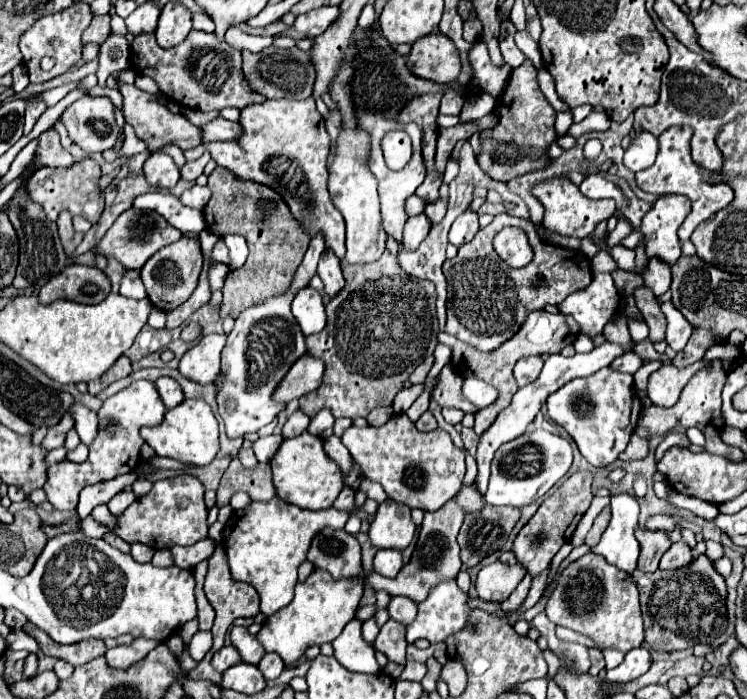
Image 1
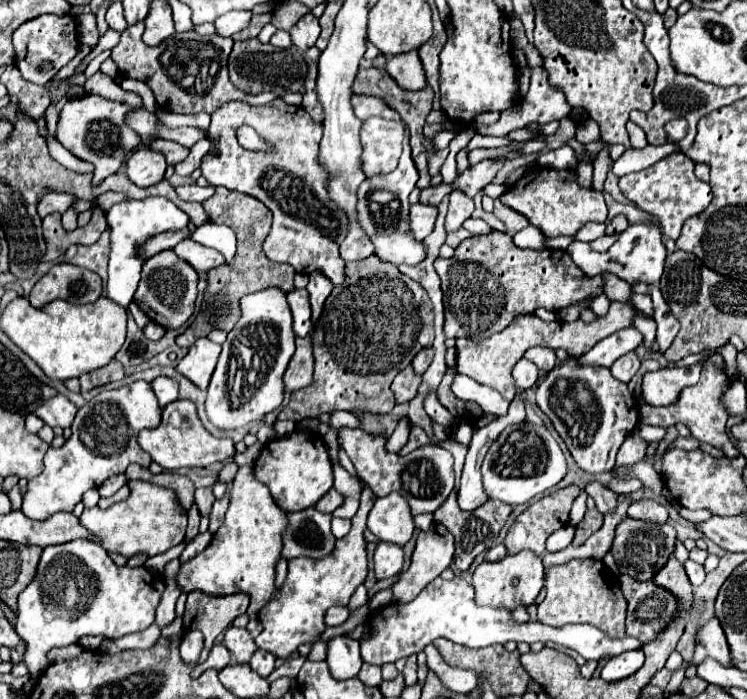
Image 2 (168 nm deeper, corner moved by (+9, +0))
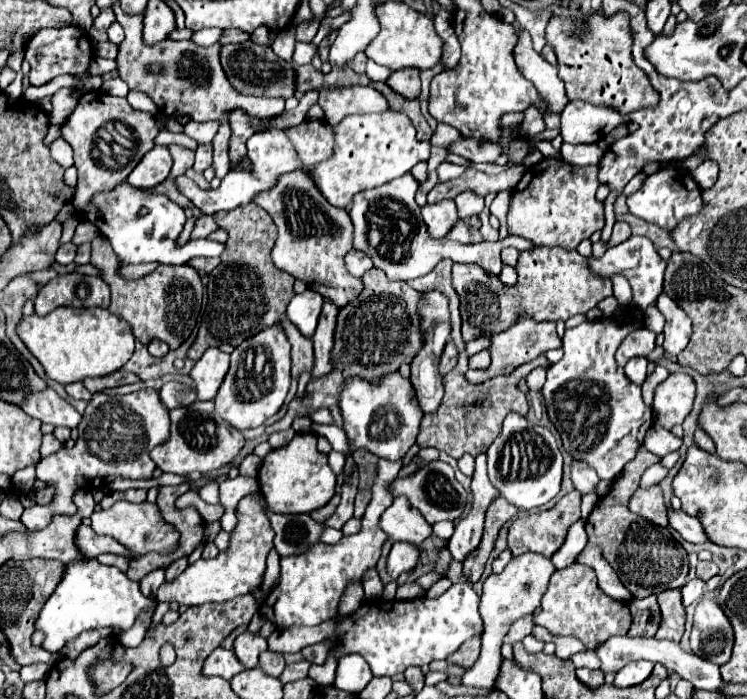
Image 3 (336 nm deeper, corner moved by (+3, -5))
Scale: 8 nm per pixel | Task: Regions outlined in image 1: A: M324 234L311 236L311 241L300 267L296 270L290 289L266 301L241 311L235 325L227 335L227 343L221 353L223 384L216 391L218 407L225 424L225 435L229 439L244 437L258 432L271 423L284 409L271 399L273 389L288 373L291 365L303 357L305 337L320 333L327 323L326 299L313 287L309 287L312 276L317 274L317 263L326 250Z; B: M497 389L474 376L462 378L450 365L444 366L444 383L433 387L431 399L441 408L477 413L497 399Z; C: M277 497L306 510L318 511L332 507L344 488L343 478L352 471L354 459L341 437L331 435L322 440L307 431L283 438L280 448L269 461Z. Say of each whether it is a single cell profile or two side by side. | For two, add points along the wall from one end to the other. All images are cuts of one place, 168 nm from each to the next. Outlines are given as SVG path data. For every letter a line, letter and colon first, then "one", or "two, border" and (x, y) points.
A: two, border (308, 286), (304, 286), (293, 297), (290, 304), (291, 313), (305, 336)
B: two, border (464, 378), (460, 392), (477, 409)
C: two, border (323, 440), (323, 450), (337, 464), (343, 477)

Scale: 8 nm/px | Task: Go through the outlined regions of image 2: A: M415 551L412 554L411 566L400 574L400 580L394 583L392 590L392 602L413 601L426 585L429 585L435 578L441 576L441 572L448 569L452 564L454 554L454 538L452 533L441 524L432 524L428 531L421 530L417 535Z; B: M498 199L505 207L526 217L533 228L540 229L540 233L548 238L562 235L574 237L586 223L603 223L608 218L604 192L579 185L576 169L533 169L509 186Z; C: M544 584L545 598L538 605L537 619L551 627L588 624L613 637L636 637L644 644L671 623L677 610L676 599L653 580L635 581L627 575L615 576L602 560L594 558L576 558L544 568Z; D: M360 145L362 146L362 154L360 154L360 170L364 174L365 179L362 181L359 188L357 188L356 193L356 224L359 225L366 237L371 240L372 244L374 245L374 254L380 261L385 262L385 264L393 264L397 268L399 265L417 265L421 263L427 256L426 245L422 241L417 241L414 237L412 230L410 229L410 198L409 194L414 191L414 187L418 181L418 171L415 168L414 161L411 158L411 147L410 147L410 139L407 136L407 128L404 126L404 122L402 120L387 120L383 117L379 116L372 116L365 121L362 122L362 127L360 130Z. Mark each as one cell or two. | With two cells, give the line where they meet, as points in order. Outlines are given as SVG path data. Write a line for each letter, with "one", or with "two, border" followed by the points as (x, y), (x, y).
A: one
B: one
C: two, border (619, 577), (617, 582), (627, 604), (625, 612), (626, 635)
D: two, border (406, 135), (403, 138), (401, 153), (396, 166), (385, 174), (365, 178)

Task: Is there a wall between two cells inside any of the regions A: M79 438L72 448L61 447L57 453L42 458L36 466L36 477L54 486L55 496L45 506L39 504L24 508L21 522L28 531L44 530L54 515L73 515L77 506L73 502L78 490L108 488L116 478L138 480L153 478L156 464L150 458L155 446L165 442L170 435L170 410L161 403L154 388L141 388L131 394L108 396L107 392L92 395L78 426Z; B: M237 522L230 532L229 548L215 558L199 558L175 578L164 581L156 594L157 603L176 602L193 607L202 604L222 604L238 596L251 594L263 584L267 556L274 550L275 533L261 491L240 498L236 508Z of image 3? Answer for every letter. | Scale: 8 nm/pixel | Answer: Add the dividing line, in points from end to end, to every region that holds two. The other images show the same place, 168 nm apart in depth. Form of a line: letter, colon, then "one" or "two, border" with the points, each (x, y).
A: one
B: one

